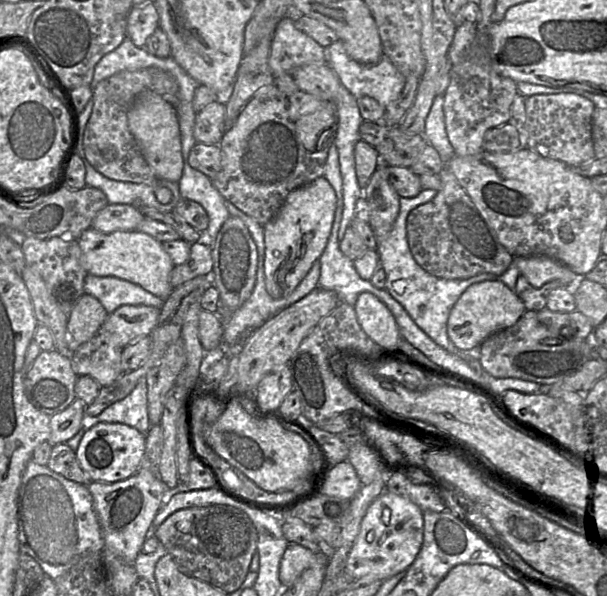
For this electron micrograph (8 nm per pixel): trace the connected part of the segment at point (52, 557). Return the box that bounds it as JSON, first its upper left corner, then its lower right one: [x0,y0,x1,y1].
[17,459,105,579]

